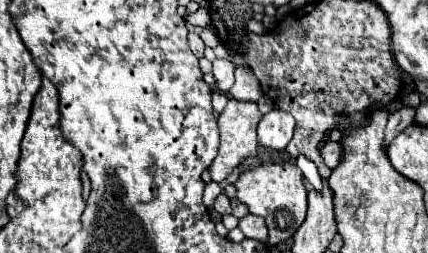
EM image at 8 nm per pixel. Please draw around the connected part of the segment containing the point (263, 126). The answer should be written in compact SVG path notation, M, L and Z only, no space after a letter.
M271 109L259 121L257 127L259 143L269 149L283 151L293 137L293 127L295 127L295 119L289 113L281 109Z

